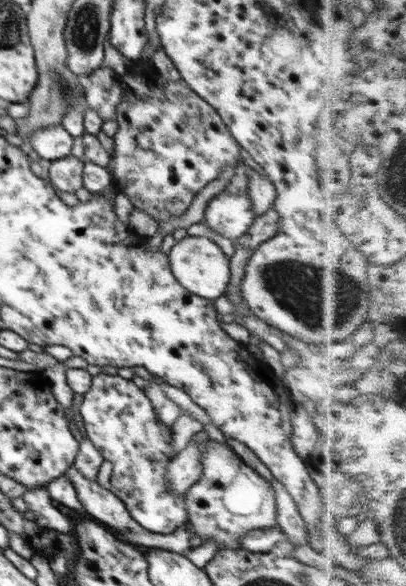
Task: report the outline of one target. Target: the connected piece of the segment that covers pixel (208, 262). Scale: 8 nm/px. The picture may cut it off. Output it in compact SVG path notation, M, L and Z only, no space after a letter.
M187 235L171 248L167 257L169 257L171 272L191 294L211 301L226 294L230 281L230 260L211 239Z

